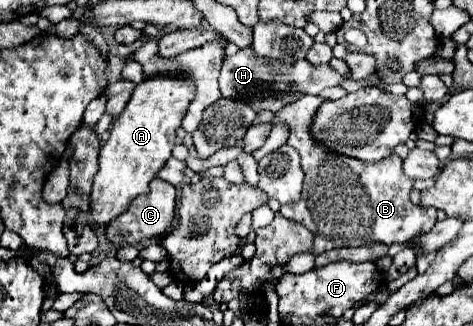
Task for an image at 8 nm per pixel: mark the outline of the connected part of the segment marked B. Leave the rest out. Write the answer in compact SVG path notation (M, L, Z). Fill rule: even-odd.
M307 95L299 101L283 107L273 123L287 123L291 127L289 143L301 155L301 167L305 171L305 183L301 199L297 203L281 205L281 215L293 219L311 233L315 233L313 253L335 247L361 247L369 243L405 243L421 233L429 233L437 221L437 209L423 209L409 201L409 191L413 189L413 179L409 179L401 169L401 157L389 155L377 163L367 163L355 157L333 153L311 133L317 109L325 103L319 95Z

